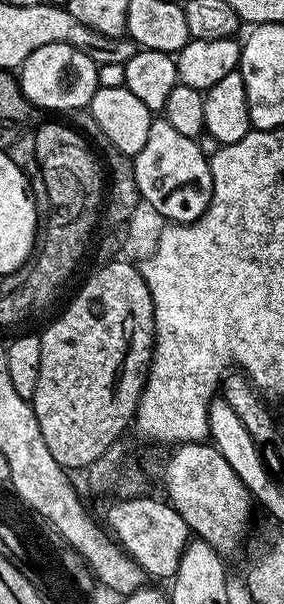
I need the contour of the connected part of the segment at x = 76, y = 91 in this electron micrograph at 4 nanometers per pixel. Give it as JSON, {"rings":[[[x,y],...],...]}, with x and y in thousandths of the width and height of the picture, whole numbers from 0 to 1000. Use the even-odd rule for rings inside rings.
{"rings":[[[236,73],[141,76],[70,114],[77,152],[109,174],[180,179],[190,185],[257,187],[264,182],[313,180],[345,142],[345,108],[310,89]]]}

